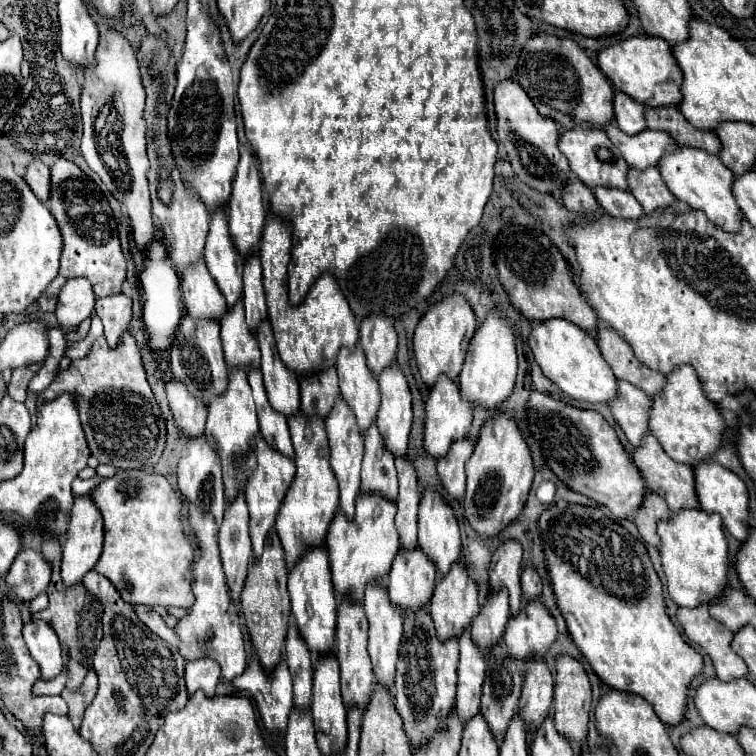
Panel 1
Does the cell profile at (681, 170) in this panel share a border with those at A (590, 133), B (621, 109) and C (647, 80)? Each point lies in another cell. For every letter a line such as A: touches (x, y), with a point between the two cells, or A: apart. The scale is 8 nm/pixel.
A: apart
B: apart
C: apart

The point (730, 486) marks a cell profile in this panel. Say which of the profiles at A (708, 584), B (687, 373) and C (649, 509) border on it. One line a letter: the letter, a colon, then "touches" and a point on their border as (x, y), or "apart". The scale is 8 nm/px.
A: touches (714, 513)
B: touches (702, 462)
C: apart

